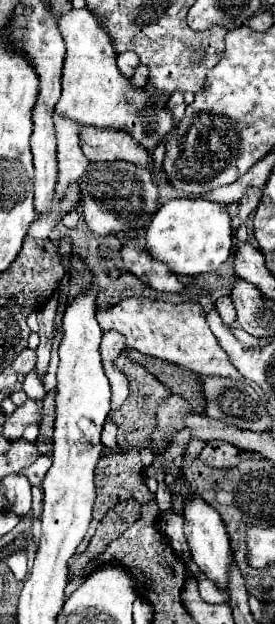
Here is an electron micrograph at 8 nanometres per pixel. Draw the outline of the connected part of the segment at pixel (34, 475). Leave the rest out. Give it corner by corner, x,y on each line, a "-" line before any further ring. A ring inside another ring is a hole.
39,456
31,466
27,466
25,470
21,470
21,474
25,474
33,486
41,486
41,482
43,482
49,466
51,466
51,458
49,456

